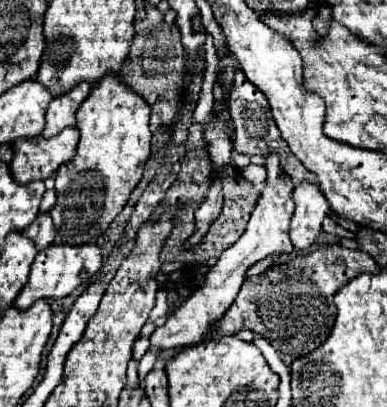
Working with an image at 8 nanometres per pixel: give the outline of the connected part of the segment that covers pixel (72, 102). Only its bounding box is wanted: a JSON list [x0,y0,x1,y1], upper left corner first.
[43,84,91,138]

